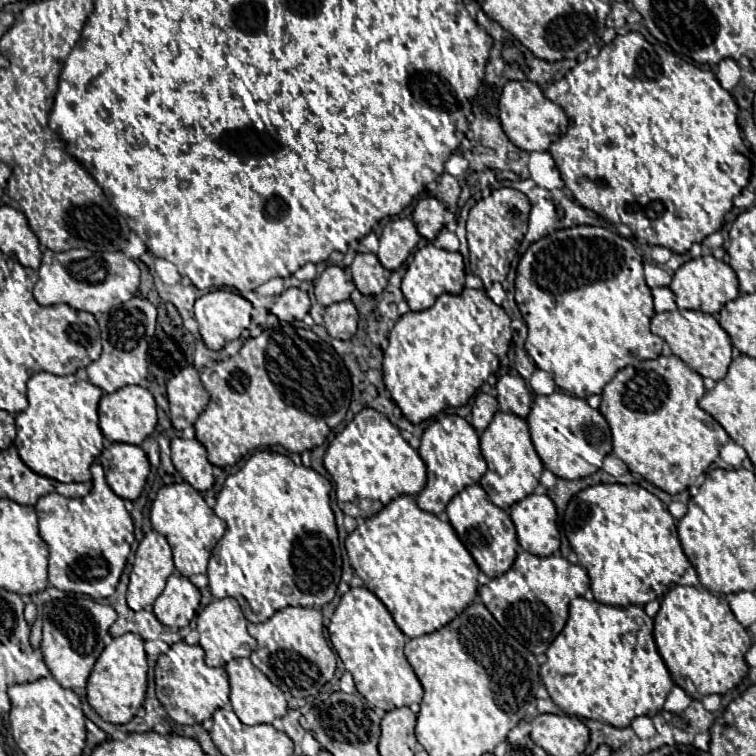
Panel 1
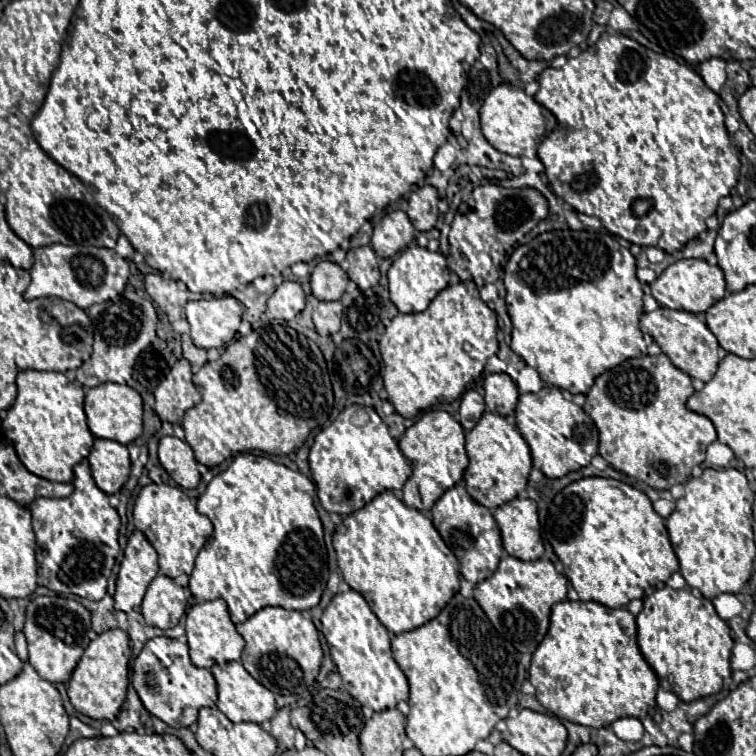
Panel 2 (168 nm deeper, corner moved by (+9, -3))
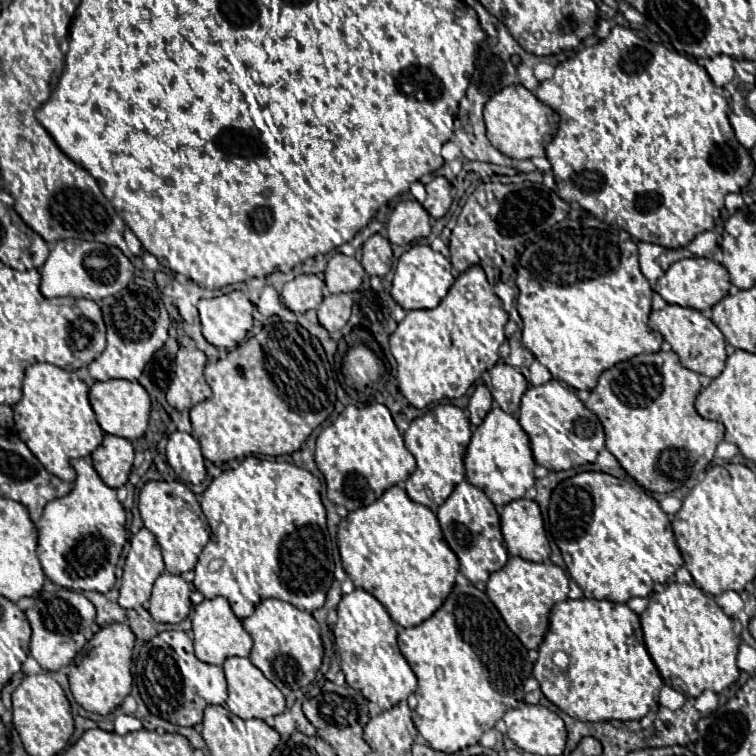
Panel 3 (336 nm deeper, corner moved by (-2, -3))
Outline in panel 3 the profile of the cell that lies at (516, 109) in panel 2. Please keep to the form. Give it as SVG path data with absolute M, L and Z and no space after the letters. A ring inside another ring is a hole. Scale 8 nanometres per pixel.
M509 85L495 93L483 111L487 125L487 139L493 147L513 159L533 159L545 155L545 143L553 135L553 109L541 103L523 85Z

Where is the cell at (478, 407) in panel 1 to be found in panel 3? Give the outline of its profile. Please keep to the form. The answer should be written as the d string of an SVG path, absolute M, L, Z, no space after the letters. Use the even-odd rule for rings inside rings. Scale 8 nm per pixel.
M477 385L473 397L469 399L469 407L467 407L467 411L469 411L469 421L471 421L475 427L481 425L481 421L485 419L485 415L487 415L489 409L491 409L491 403L493 403L493 397L491 397L489 389L487 389L485 385Z

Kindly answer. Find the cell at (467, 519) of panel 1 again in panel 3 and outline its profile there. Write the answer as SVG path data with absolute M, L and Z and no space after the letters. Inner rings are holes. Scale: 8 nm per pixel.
M463 481L455 487L449 499L439 507L437 519L441 523L447 545L453 549L453 553L461 561L461 573L471 583L477 583L477 581L485 583L491 573L499 571L507 563L509 553L501 535L499 513L495 511L489 497L469 481Z

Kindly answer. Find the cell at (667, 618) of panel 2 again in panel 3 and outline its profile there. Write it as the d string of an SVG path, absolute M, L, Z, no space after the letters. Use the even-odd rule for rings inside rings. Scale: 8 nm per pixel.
M669 583L663 591L653 591L649 595L649 607L641 613L641 625L647 651L657 665L665 685L679 689L687 699L697 699L707 689L719 693L739 679L739 667L735 663L739 641L733 633L733 621L723 613L715 597L701 591L699 587Z

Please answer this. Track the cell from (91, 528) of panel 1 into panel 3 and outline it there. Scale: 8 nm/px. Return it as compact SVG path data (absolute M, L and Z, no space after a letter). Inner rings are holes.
M73 459L71 465L77 471L73 491L61 499L47 503L41 519L35 523L39 531L37 555L47 579L51 579L53 583L73 591L81 589L81 591L107 593L115 585L115 569L125 545L125 509L117 501L117 491L101 481L101 477L87 459Z

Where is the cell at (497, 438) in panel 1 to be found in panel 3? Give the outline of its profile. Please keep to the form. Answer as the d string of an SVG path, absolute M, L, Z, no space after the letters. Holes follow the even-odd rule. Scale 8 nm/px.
M499 407L491 409L483 423L475 429L471 443L465 453L465 469L467 481L479 487L495 507L503 507L515 499L521 499L529 487L535 483L535 459L531 451L531 443L519 421L501 411Z

